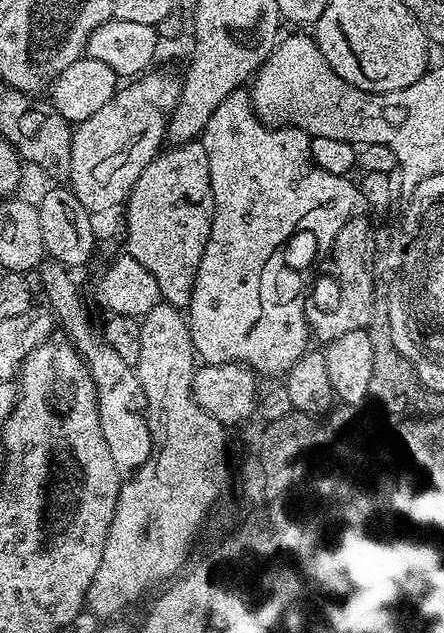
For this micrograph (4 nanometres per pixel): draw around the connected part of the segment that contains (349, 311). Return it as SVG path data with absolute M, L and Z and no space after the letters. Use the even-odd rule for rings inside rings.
M356 212L346 220L346 224L342 224L330 254L330 259L332 258L330 274L340 286L342 301L338 303L338 308L334 308L334 312L321 312L311 305L306 310L308 329L315 341L317 338L321 344L327 344L345 332L367 330L372 325L372 314L376 310L378 299L376 299L376 282L372 279L367 264L364 263L364 253L367 250L368 222L360 212Z

